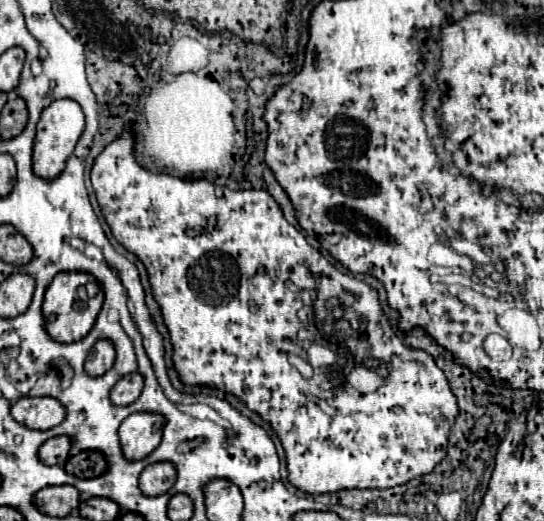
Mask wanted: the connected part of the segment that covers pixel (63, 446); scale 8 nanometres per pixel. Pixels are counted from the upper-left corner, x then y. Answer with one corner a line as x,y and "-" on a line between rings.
56,436
56,438
50,438
46,440
42,446
40,446
40,460
48,466
56,464
56,466
64,466
66,460
68,460
68,452
72,448
72,438
70,436

